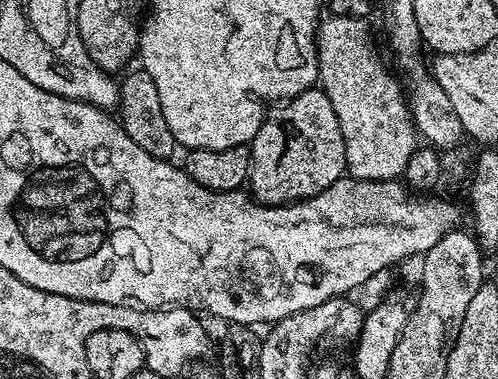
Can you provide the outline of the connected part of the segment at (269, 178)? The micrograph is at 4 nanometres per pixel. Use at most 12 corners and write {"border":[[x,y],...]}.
{"border":[[319,88],[273,105],[250,149],[261,206],[318,196],[348,168]]}

